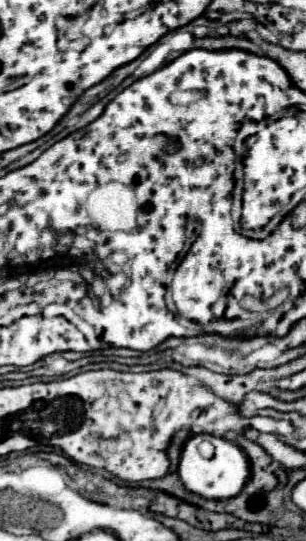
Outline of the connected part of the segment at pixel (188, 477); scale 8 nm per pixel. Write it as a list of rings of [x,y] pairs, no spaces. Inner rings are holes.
[[[208,433],[192,435],[180,453],[180,463],[178,463],[178,475],[184,487],[200,497],[206,499],[230,499],[238,495],[244,487],[244,483],[250,477],[250,463],[246,453],[232,441],[214,437]]]

